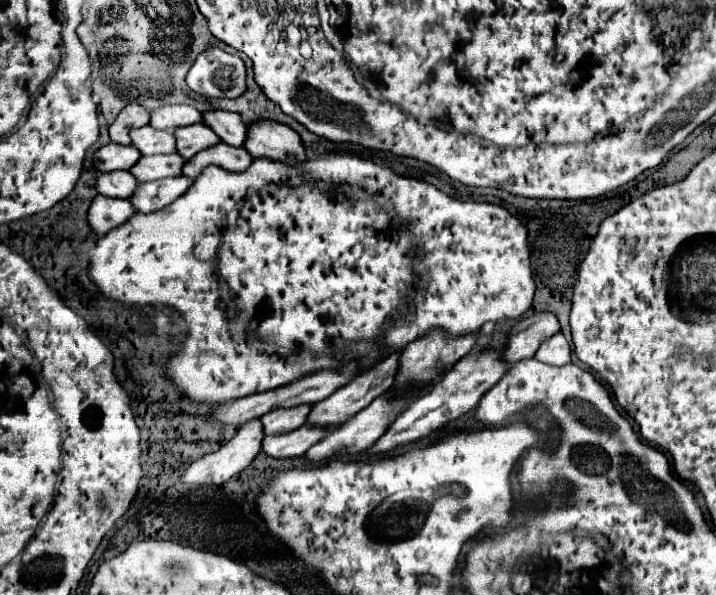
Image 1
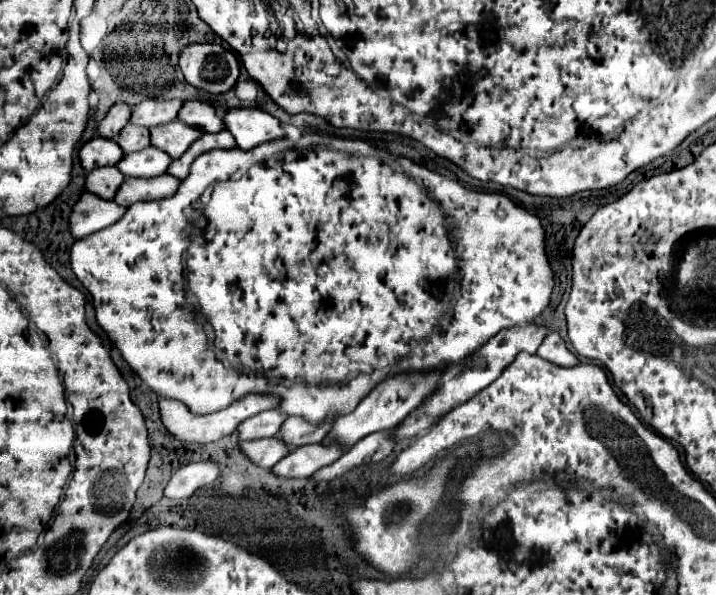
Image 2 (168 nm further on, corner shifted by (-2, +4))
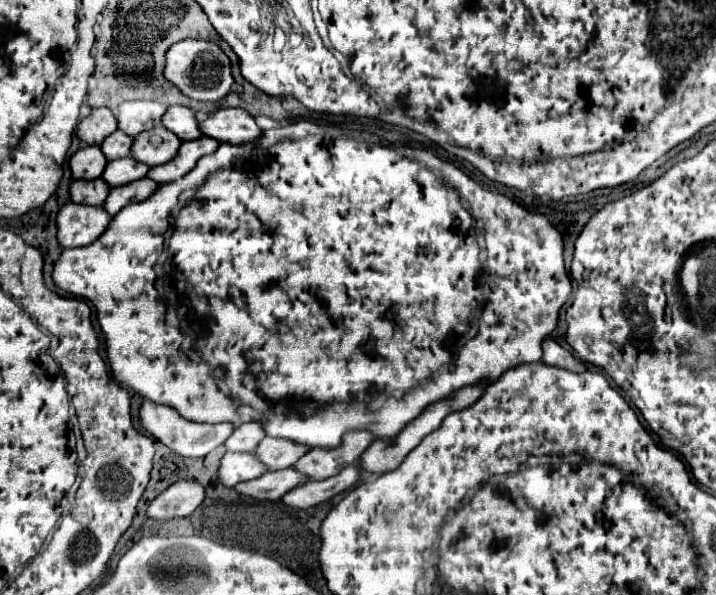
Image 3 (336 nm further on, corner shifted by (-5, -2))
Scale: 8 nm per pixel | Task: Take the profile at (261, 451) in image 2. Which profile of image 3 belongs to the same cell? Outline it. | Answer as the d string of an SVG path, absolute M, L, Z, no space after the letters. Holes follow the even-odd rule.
M226 453L218 467L218 481L224 487L234 487L240 481L250 481L266 473L266 467L254 453Z

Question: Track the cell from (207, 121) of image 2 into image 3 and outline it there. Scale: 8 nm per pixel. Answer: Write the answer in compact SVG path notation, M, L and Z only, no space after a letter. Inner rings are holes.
M176 105L168 107L166 113L162 115L162 125L166 129L170 129L182 141L190 141L190 139L200 137L198 121L194 117L194 111L188 107L176 107Z

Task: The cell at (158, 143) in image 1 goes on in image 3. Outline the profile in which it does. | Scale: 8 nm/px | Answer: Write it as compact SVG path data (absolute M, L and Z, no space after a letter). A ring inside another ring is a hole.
M116 131L110 137L106 137L106 141L102 141L100 149L106 159L120 159L120 157L128 155L130 145L132 145L132 137L128 137L122 131Z

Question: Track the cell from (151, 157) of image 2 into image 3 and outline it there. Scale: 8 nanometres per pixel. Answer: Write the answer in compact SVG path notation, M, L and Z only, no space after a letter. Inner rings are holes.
M122 157L122 159L108 161L108 163L106 163L106 169L104 169L104 173L102 173L102 179L104 179L110 187L120 187L120 185L126 185L126 183L130 183L130 181L136 181L136 179L146 177L148 169L150 169L148 165L138 163L138 161L132 159L132 157Z

